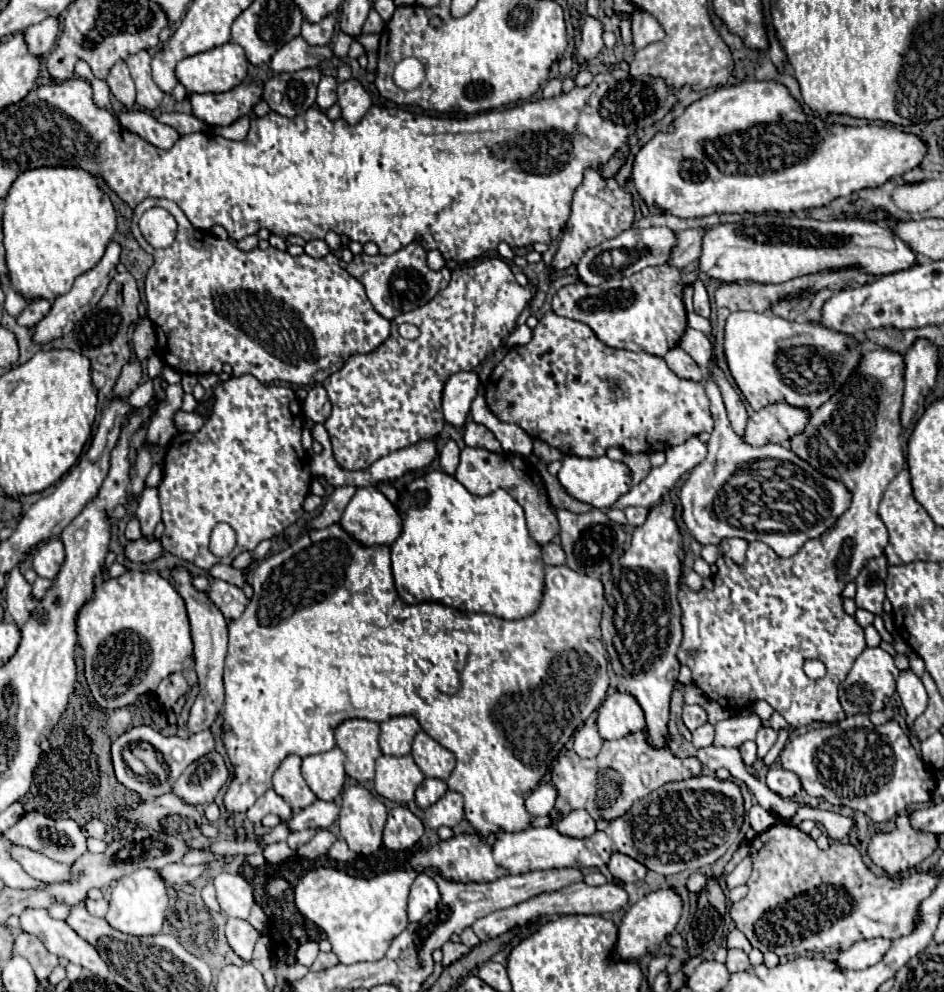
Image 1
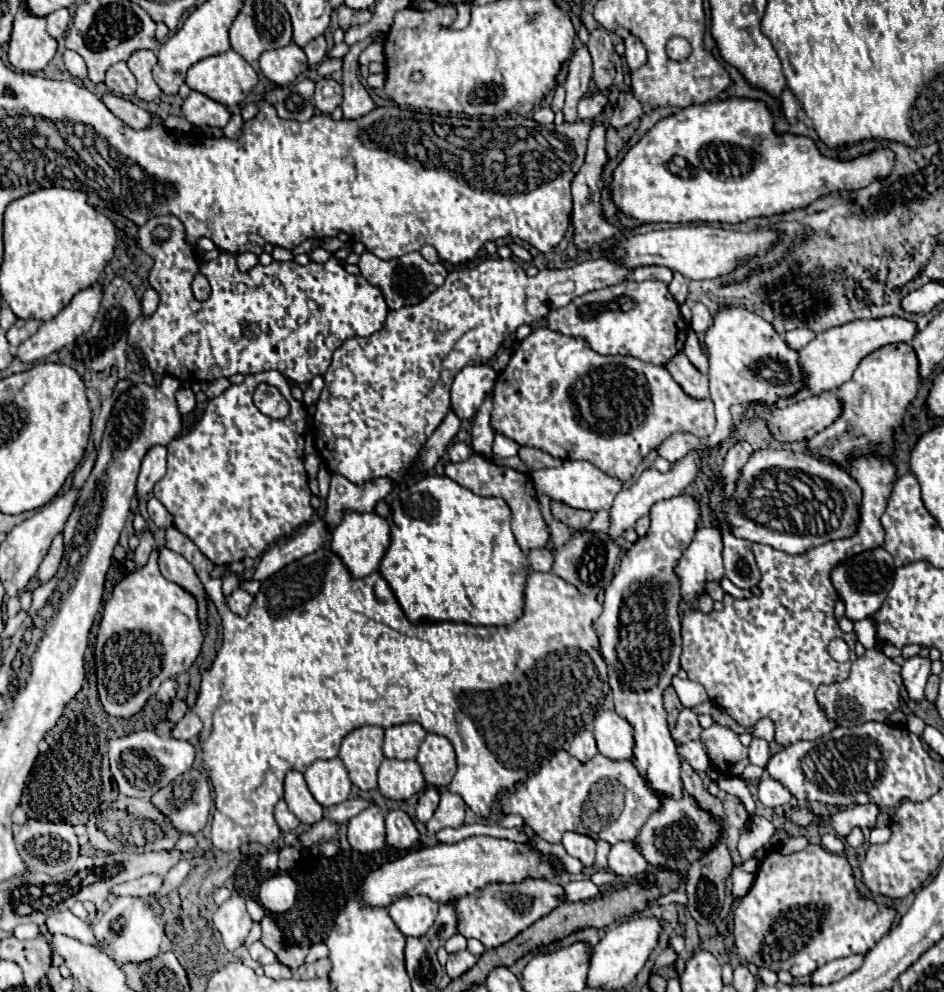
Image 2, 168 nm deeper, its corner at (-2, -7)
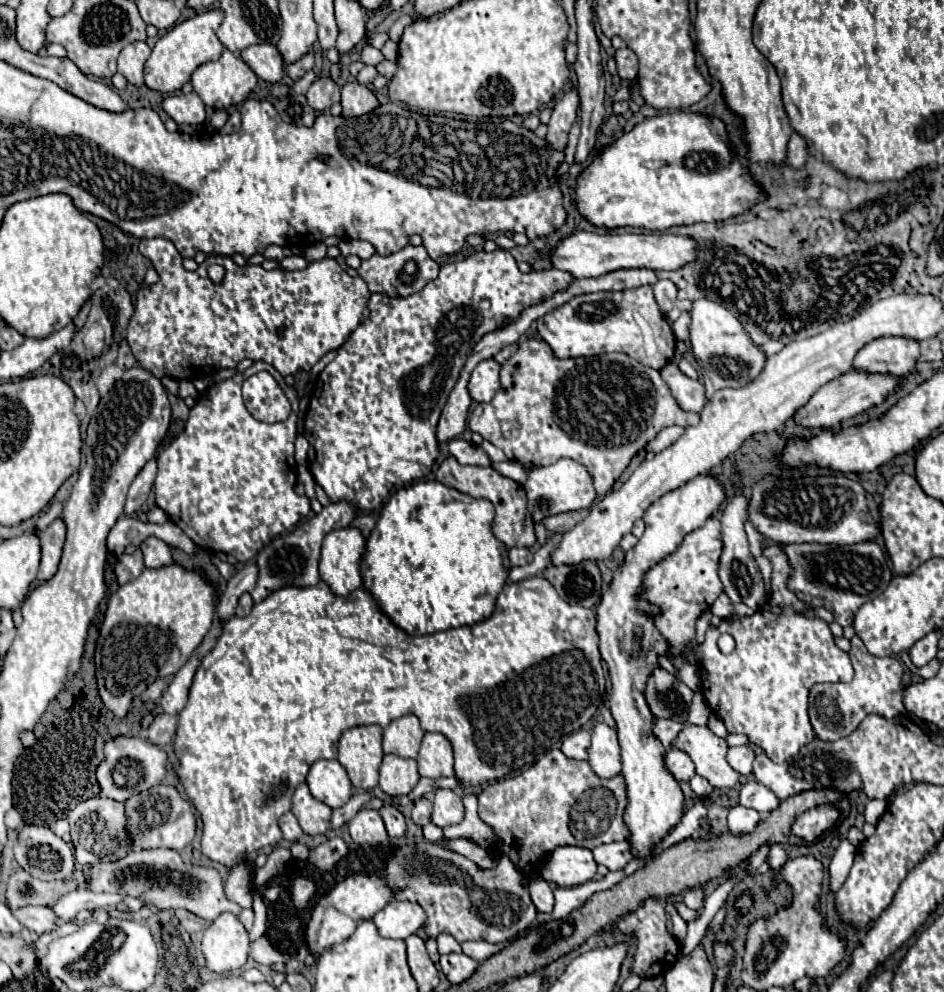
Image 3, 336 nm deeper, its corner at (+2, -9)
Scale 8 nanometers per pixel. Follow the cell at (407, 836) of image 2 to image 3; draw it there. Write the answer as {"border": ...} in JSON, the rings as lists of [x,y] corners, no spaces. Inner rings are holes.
{"border":[[[384,805],[380,809],[380,815],[384,819],[384,825],[386,825],[386,831],[392,839],[398,839],[398,837],[404,837],[406,833],[406,823],[404,823],[404,815],[394,807],[394,805]]]}

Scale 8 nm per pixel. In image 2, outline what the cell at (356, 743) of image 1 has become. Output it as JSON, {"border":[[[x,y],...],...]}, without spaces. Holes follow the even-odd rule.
{"border":[[[358,727],[342,741],[340,759],[350,773],[350,781],[362,791],[376,789],[376,771],[384,761],[382,739],[382,727]]]}

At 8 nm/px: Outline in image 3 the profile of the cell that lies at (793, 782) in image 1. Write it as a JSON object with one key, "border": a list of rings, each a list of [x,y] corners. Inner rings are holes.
{"border":[[[748,781],[740,789],[740,805],[756,809],[758,813],[770,813],[780,805],[780,799],[776,799],[776,795],[768,791],[768,787],[756,781]]]}

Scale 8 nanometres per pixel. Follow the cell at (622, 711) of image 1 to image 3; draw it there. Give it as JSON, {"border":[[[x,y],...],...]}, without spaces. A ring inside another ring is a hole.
{"border":[[[598,723],[592,729],[592,745],[588,749],[588,763],[598,777],[614,777],[622,771],[620,745],[616,729],[606,723]]]}

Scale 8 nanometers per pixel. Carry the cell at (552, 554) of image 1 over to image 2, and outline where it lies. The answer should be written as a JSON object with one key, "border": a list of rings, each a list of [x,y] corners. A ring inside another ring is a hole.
{"border":[[[546,547],[532,549],[532,551],[526,553],[526,557],[528,557],[530,569],[534,569],[534,571],[550,571],[552,569],[554,557],[552,557],[552,553]]]}

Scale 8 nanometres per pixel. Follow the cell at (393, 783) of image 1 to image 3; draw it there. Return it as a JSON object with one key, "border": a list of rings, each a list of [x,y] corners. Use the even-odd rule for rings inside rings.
{"border":[[[384,755],[378,785],[386,795],[390,797],[408,795],[416,787],[418,779],[420,775],[418,775],[414,759],[402,759],[398,755]]]}

